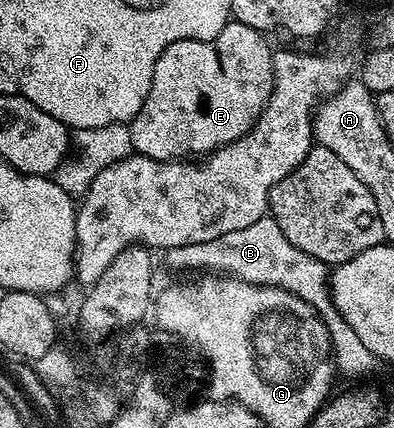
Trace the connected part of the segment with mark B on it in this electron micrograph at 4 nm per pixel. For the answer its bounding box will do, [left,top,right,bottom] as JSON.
[165,218,376,375]

